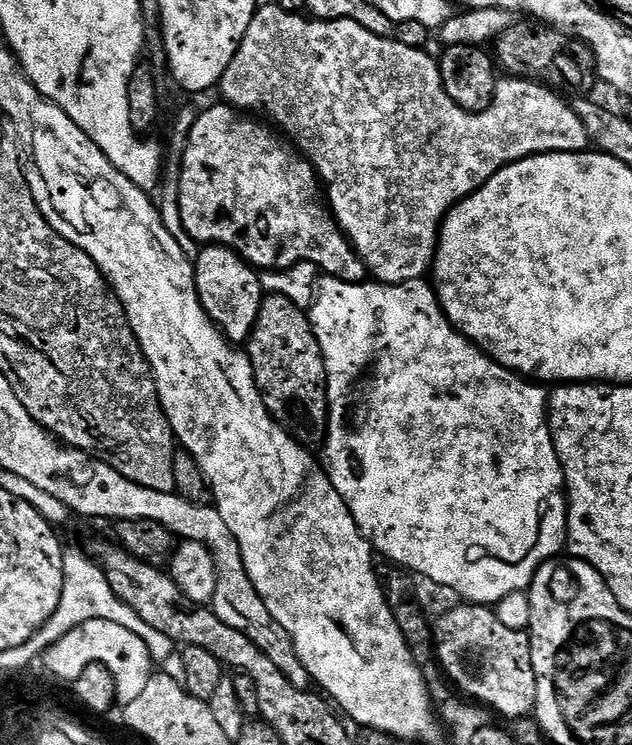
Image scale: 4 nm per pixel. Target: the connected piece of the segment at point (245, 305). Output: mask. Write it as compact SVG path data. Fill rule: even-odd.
M210 244L199 249L194 259L196 290L206 314L229 342L240 346L247 341L258 318L260 301L266 293L260 287L257 269L245 262L237 252Z

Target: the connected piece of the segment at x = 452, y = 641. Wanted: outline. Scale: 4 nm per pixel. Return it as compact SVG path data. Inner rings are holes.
M467 602L459 606L461 608L450 609L440 621L435 621L434 624L436 658L444 676L451 681L457 693L463 694L469 701L481 700L482 703L489 704L494 711L509 716L509 721L515 722L521 718L531 717L538 698L531 635L527 631L507 627L505 623L498 620L491 607Z

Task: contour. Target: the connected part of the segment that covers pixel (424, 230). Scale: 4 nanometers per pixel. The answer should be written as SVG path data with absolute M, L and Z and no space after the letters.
M268 4L265 8L264 5L257 7L250 22L250 30L246 30L238 46L238 54L234 54L234 62L230 62L230 66L226 66L226 74L222 74L218 92L224 95L221 96L223 103L230 104L245 114L268 112L269 118L273 120L271 123L311 164L326 193L326 203L336 223L340 225L341 232L352 245L357 259L364 263L367 275L373 281L382 284L405 284L411 280L421 279L431 269L432 261L435 259L436 241L440 239L440 225L448 217L448 211L478 191L498 170L502 170L508 164L524 160L527 156L540 156L544 152L582 152L589 147L586 128L582 126L571 105L551 88L535 80L501 79L497 83L494 98L486 110L464 112L446 94L440 77L440 65L433 57L431 60L427 56L429 53L425 49L402 46L394 38L370 34L370 30L358 26L358 22L353 20L318 20L304 16L288 16L287 10L279 8L276 4Z

